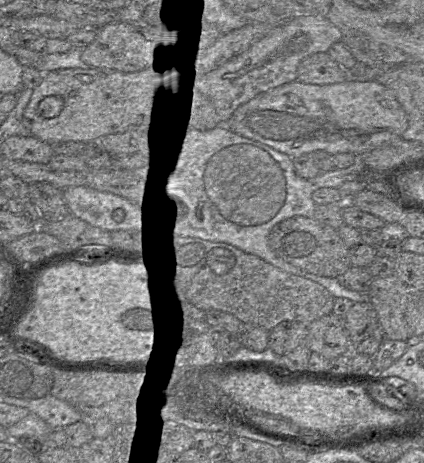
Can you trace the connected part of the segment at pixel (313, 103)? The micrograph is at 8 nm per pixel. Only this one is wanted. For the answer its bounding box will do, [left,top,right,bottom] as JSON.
[226,78,408,159]

